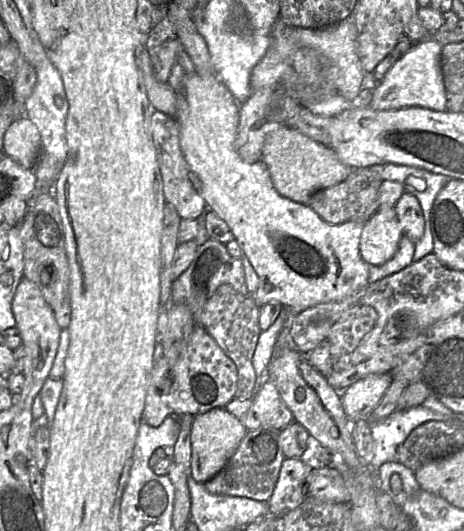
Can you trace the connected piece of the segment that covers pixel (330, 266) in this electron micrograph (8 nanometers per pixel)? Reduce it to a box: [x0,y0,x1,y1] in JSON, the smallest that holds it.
[175,71,369,313]

